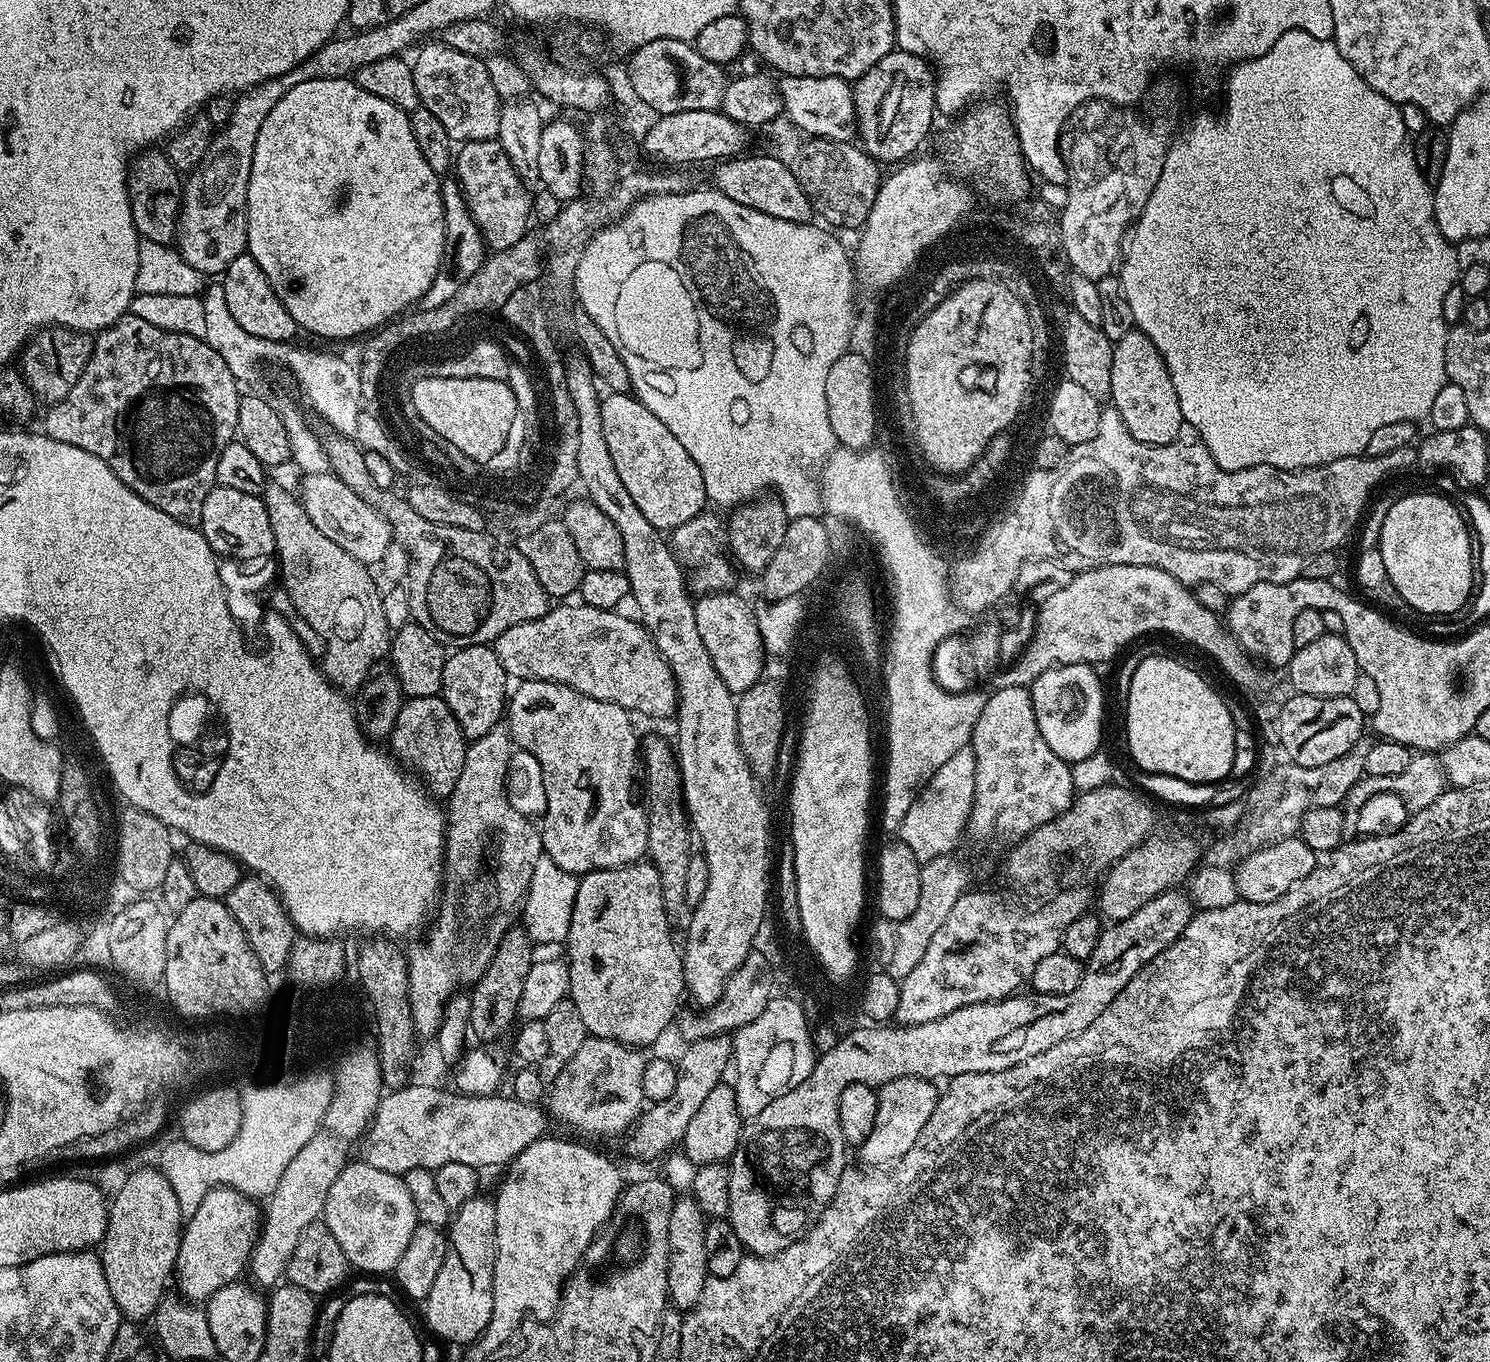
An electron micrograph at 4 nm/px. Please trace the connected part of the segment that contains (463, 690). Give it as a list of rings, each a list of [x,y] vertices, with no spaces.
[[[475,644],[455,649],[445,662],[441,686],[446,706],[450,706],[454,718],[458,718],[458,726],[469,741],[482,738],[486,730],[501,723],[510,695],[510,677],[504,671],[502,662],[498,662],[495,647]]]

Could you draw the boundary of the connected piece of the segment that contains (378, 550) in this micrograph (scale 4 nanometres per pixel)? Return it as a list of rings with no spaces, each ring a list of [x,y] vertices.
[[[331,471],[307,474],[303,477],[304,485],[298,491],[298,499],[303,504],[306,514],[310,514],[310,522],[330,538],[330,542],[338,542],[346,554],[358,558],[358,562],[369,566],[381,563],[386,548],[393,542],[392,528],[382,518],[382,514],[374,506],[370,506],[346,482],[342,482]]]

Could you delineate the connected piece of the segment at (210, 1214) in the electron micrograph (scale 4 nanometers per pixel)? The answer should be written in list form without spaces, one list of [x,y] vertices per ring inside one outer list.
[[[211,1188],[209,1192],[202,1198],[202,1202],[198,1206],[198,1210],[194,1210],[192,1216],[187,1217],[186,1223],[183,1225],[183,1232],[181,1234],[180,1249],[177,1254],[177,1262],[174,1271],[174,1282],[180,1287],[179,1295],[188,1302],[207,1302],[210,1297],[218,1290],[222,1290],[222,1286],[227,1284],[235,1284],[241,1279],[240,1271],[243,1273],[248,1267],[248,1261],[252,1258],[252,1248],[256,1244],[256,1240],[260,1237],[260,1226],[262,1223],[262,1212],[258,1207],[257,1201],[252,1198],[245,1198],[240,1193],[233,1190],[233,1188]]]

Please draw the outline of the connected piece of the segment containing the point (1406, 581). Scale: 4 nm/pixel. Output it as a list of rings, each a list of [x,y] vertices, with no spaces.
[[[1416,492],[1394,501],[1383,513],[1378,545],[1382,561],[1390,582],[1413,613],[1452,616],[1473,595],[1474,536],[1465,513],[1457,508],[1444,496]]]

